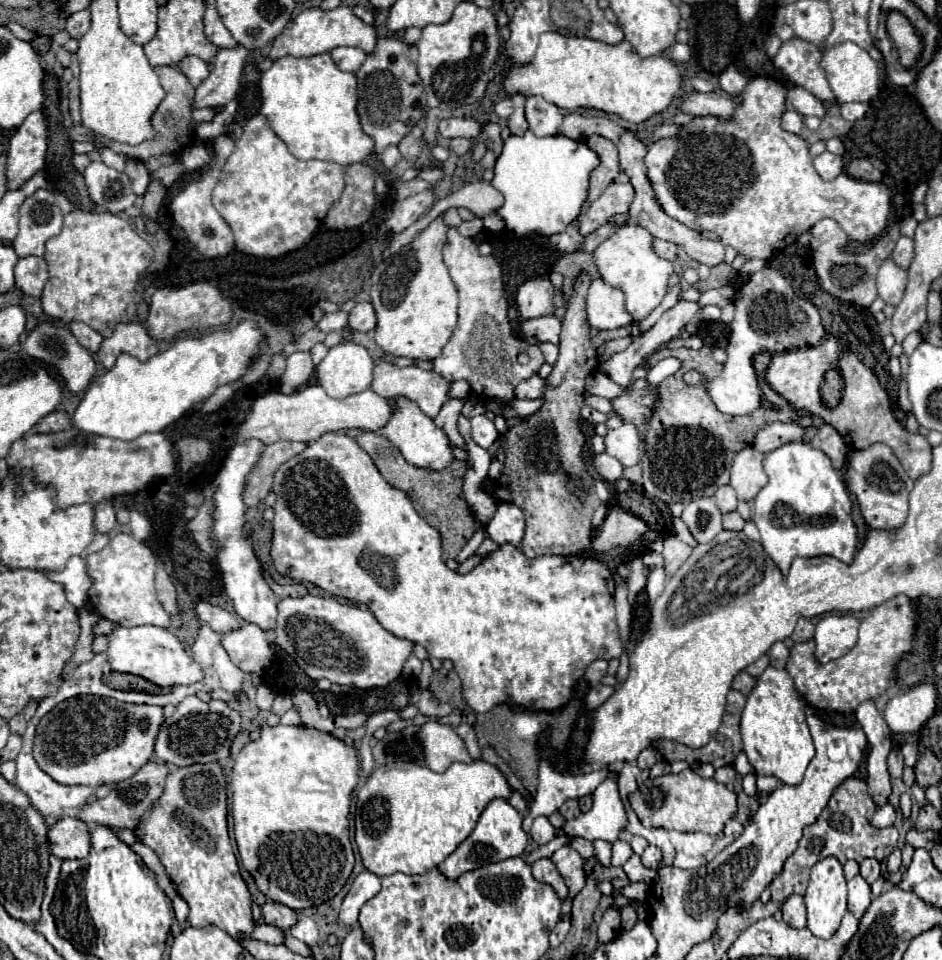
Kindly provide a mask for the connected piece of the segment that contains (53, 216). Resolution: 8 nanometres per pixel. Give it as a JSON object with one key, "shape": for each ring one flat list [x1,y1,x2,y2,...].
{"shape":[[46,188,36,190,20,206,20,232,14,240,14,252,24,256,42,256,48,238,60,234,64,216]]}

